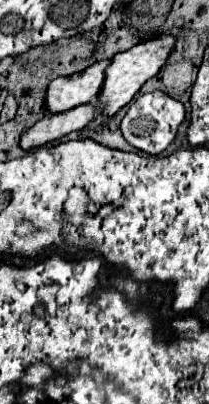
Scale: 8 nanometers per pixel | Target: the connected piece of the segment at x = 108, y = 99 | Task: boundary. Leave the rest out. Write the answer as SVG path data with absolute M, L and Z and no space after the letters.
M165 33L165 35L159 35L155 39L145 39L145 41L139 41L135 47L131 47L129 51L123 51L123 53L117 53L113 57L113 63L107 67L105 71L105 83L103 83L103 89L99 93L99 107L105 109L107 115L115 115L123 105L127 105L135 93L143 87L145 81L153 79L161 67L167 63L169 55L173 53L175 49L175 37Z

